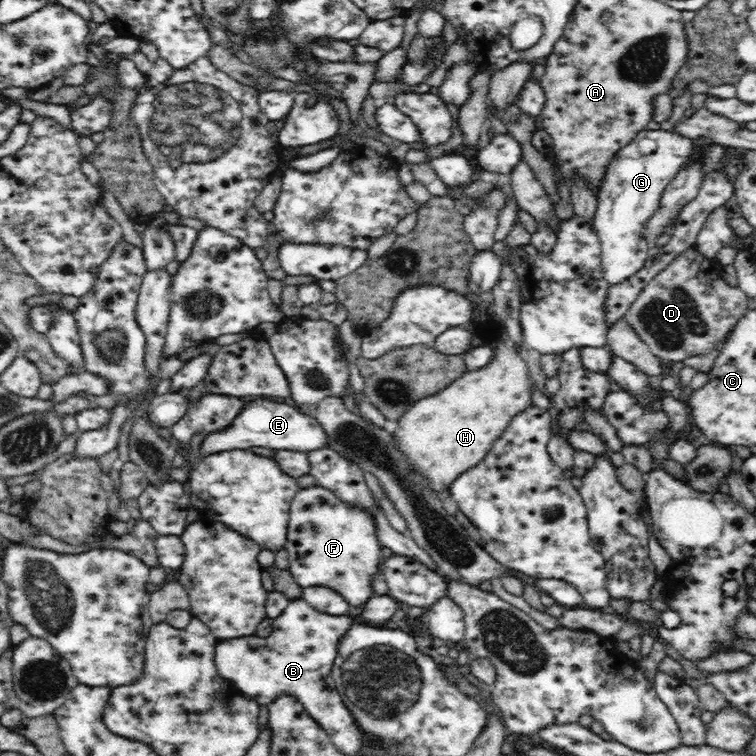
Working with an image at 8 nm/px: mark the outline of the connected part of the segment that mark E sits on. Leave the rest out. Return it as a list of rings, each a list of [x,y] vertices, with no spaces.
[[[255,399],[245,404],[228,428],[206,435],[200,446],[200,452],[205,457],[212,453],[232,449],[262,446],[262,448],[271,448],[273,451],[292,450],[306,453],[324,448],[326,444],[328,444],[328,435],[312,414],[302,413],[300,409],[286,403]]]

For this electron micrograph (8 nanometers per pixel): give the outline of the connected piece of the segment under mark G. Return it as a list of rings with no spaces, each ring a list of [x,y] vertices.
[[[644,130],[641,131],[625,148],[620,149],[610,160],[602,184],[598,188],[597,210],[592,224],[597,232],[601,242],[601,267],[603,277],[610,285],[623,283],[624,280],[634,276],[636,271],[644,266],[647,259],[648,249],[652,243],[641,236],[641,230],[647,223],[647,220],[654,216],[658,210],[660,198],[662,198],[665,186],[668,186],[680,168],[684,168],[690,162],[692,150],[695,148],[695,141],[681,136],[676,132],[664,130]]]

